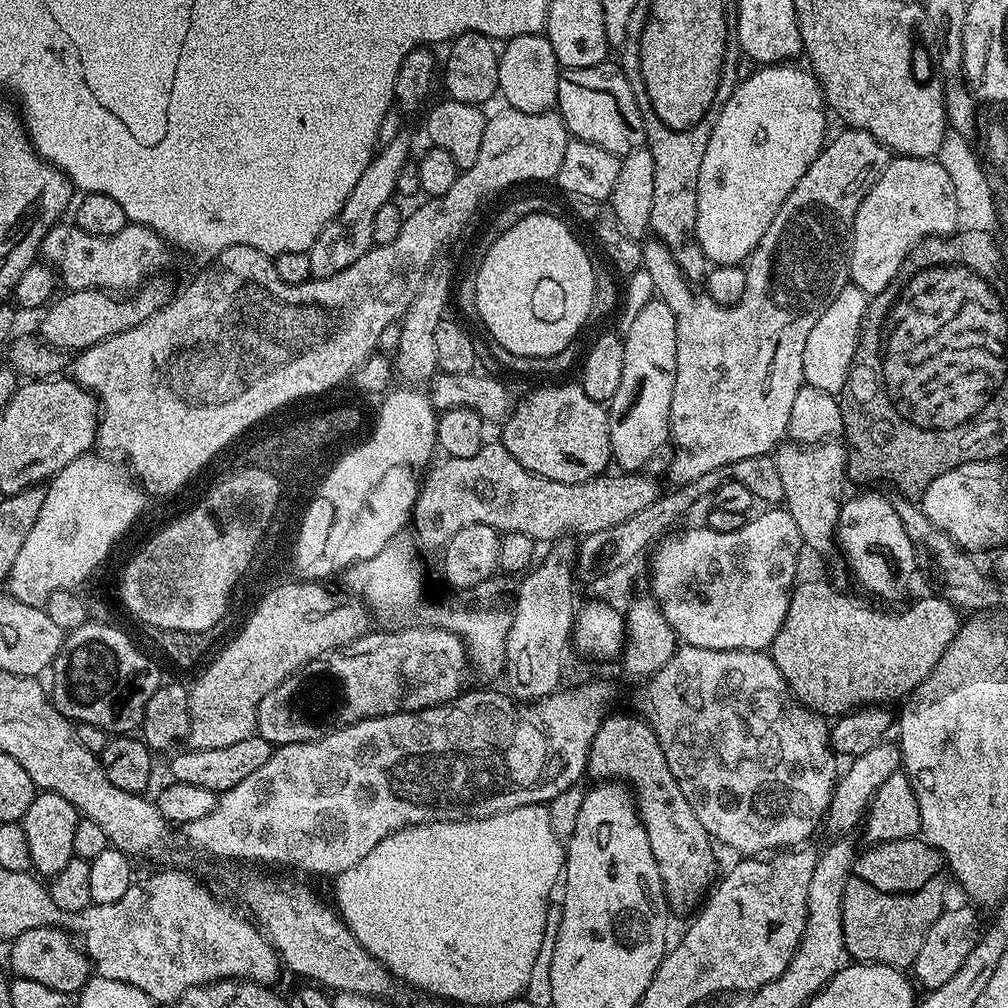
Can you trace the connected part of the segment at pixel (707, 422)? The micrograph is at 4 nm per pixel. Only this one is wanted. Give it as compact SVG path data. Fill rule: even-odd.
M844 130L841 136L836 136L833 140L831 137L820 149L818 158L814 158L810 170L806 170L806 174L802 174L802 178L798 178L798 186L794 186L794 190L790 190L786 202L782 202L782 210L778 210L778 214L774 214L774 222L770 222L760 247L755 248L752 255L748 257L744 268L746 290L737 304L715 304L706 294L701 294L699 291L697 291L698 293L692 292L693 285L688 277L682 274L678 262L674 262L668 247L655 238L643 241L643 271L645 273L648 271L648 276L652 279L652 288L656 291L653 293L670 306L676 323L676 373L674 374L674 394L670 398L670 422L668 423L670 441L675 452L666 473L669 485L690 483L701 477L702 474L709 473L710 470L741 462L742 459L769 455L788 436L790 410L794 407L794 397L804 384L802 354L806 350L806 338L810 338L810 330L814 330L818 318L822 318L822 314L826 314L826 306L830 306L830 302L834 302L834 298L838 298L838 294L850 282L848 279L848 246L852 242L854 214L858 214L858 206L862 206L862 198L866 198L870 186L874 186L874 182L883 174L889 159L890 153L887 146L863 130Z

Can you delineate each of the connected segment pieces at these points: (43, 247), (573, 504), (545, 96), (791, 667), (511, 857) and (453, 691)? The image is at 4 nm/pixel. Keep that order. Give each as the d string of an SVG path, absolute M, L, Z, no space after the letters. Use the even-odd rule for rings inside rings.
M129 222L113 236L86 234L81 228L68 224L55 224L44 235L39 250L39 255L56 273L59 283L68 290L98 288L112 294L128 294L163 273L160 271L171 262L174 255L167 240L161 238L153 228L141 224Z
M499 442L485 443L478 454L470 458L448 456L444 461L433 463L430 471L423 477L420 494L412 507L411 527L416 527L416 536L424 548L443 549L462 526L485 524L497 532L521 532L537 542L555 542L565 534L577 537L594 534L595 531L607 530L631 518L638 510L643 510L656 500L658 489L651 475L648 474L601 474L590 478L585 484L563 484L542 478L533 472L527 472L521 464Z
M547 35L516 36L499 49L499 54L498 86L499 95L504 96L503 103L526 114L553 111L558 98L558 78L562 69L556 61L554 46L550 46Z
M808 580L805 584L803 582L797 583L793 587L792 597L788 603L788 613L774 638L770 655L773 662L778 666L778 670L784 675L784 680L793 696L818 716L839 718L845 712L855 712L857 708L887 705L887 700L903 701L932 673L934 666L938 666L938 658L942 658L942 654L946 654L946 646L950 646L950 642L954 642L956 632L959 631L962 623L961 613L954 605L937 594L929 595L922 597L921 600L914 601L905 612L879 612L878 609L871 608L870 605L863 604L862 601L855 600L854 597L847 596L846 593L839 592L836 588L831 588L824 580Z
M531 804L530 806L518 806L514 810L506 810L502 814L494 814L493 816L485 816L483 818L465 818L462 820L433 820L430 824L409 824L408 827L398 830L394 834L390 834L382 842L378 842L378 846L374 846L374 850L370 850L370 854L366 854L366 858L362 858L362 862L354 862L354 866L350 866L350 870L341 872L339 876L335 877L334 884L336 884L336 904L334 903L335 911L338 913L341 920L348 929L354 934L354 938L358 938L360 945L365 948L368 953L379 962L387 966L389 972L397 981L405 980L408 984L413 984L416 988L421 988L421 993L427 994L432 998L439 998L449 1002L457 1000L460 1004L492 1004L498 1006L507 1000L517 999L521 995L520 992L532 980L532 971L536 968L536 959L540 956L540 951L545 951L546 940L544 944L544 923L548 920L548 899L552 896L552 887L557 887L558 881L562 876L562 869L564 866L564 858L566 855L566 848L563 843L556 841L556 836L552 833L552 816L548 813L549 809L542 804Z
M439 626L400 628L397 632L370 630L354 642L334 648L319 660L310 660L294 676L287 676L258 706L256 732L273 746L301 744L317 740L335 728L345 728L359 720L389 716L395 712L417 712L439 704L450 704L469 687L468 649L461 637Z

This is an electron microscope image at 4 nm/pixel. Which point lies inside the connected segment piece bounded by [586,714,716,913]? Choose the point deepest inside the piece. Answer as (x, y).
(625, 749)

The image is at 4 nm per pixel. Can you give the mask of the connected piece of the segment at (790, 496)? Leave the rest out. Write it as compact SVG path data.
M835 439L825 440L823 444L784 442L774 452L777 476L784 491L783 503L794 522L798 522L801 541L816 552L828 552L837 543L836 523L845 495L848 450L843 443L836 443L840 442Z

